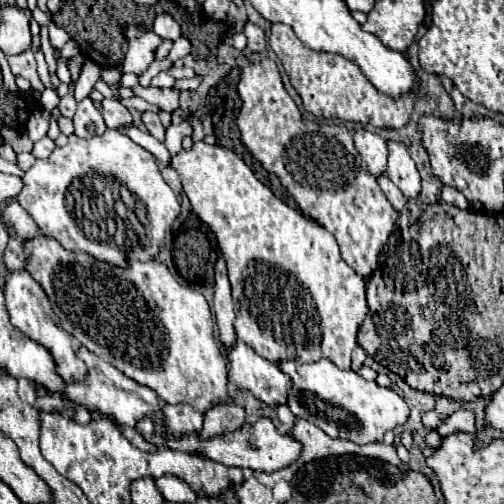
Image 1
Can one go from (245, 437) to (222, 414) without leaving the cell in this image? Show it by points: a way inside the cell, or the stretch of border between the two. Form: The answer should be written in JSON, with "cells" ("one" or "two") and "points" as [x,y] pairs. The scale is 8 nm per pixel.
{"cells":"two","points":[[198,434],[202,440],[209,440],[225,433],[235,432],[244,424]]}

